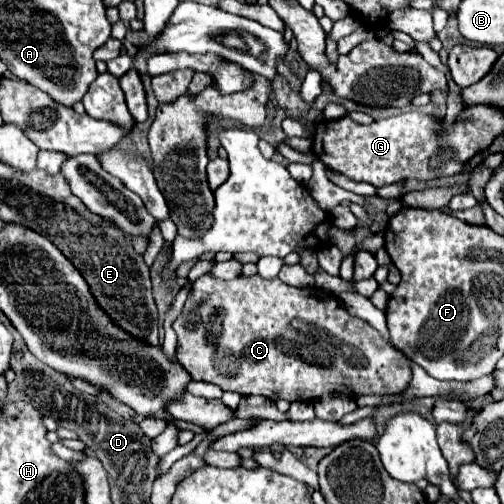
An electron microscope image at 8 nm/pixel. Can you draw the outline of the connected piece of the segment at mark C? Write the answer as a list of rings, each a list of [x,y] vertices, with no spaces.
[[[259,275],[251,276],[251,278],[235,278],[235,280],[219,280],[213,276],[201,276],[197,278],[197,282],[193,282],[193,290],[183,306],[181,316],[175,320],[173,330],[177,332],[177,360],[187,368],[187,372],[193,376],[193,380],[203,380],[203,382],[211,382],[221,386],[221,390],[233,390],[239,392],[241,396],[251,396],[251,394],[261,394],[273,402],[277,400],[287,400],[287,402],[315,402],[325,394],[339,394],[339,396],[377,396],[377,394],[395,394],[407,388],[409,380],[411,380],[411,366],[409,360],[399,354],[395,348],[391,348],[391,344],[365,320],[351,316],[345,306],[331,294],[327,292],[319,292],[319,290],[307,290],[303,292],[303,288],[295,288],[289,284],[283,284],[279,278],[273,280],[265,280]]]

